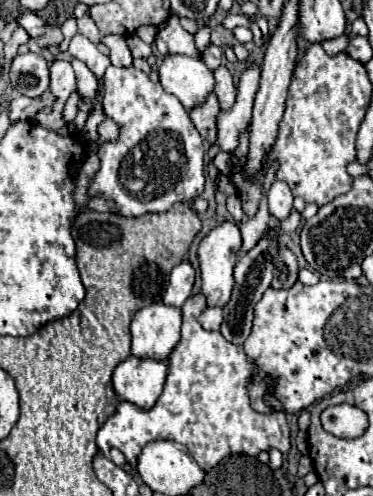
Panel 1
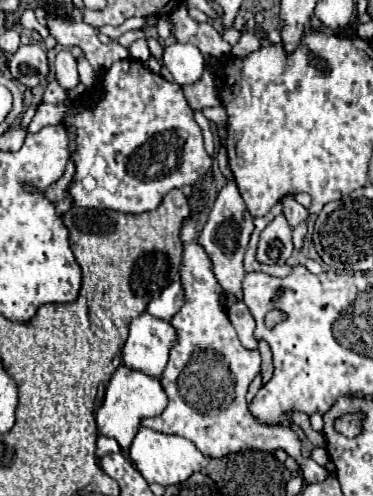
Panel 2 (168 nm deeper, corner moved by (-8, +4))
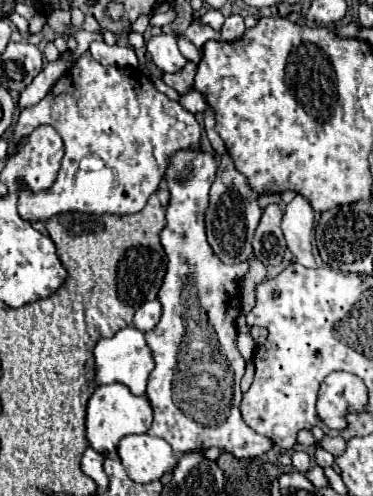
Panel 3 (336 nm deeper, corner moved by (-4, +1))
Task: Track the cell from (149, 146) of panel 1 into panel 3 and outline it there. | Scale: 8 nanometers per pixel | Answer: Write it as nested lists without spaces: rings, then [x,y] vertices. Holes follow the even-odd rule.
[[[84,53],[40,103],[22,109],[12,149],[38,125],[52,125],[62,137],[66,153],[58,179],[50,189],[44,193],[20,191],[18,213],[28,221],[48,221],[66,211],[138,213],[164,181],[172,151],[200,151],[202,137],[196,117],[160,93],[140,69],[102,65],[90,53]]]

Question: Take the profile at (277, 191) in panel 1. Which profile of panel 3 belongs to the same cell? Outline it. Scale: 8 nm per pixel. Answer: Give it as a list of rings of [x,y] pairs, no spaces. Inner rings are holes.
[[[296,195],[294,201],[290,201],[284,209],[282,231],[288,249],[296,257],[296,263],[304,267],[316,267],[312,257],[312,245],[310,245],[312,227],[314,227],[314,209],[302,195]]]

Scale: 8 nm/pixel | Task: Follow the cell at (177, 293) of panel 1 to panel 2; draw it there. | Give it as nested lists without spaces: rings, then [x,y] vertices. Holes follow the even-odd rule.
[[[174,282],[158,298],[152,298],[146,310],[158,320],[170,320],[180,310],[180,304],[184,304],[182,296],[184,292],[180,292],[180,282]]]

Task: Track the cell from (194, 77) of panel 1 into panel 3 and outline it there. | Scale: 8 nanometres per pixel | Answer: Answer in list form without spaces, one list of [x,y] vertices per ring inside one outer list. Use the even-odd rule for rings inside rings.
[[[162,33],[158,37],[152,37],[146,43],[148,53],[152,55],[152,63],[162,71],[162,73],[176,73],[182,71],[188,59],[180,53],[178,41],[172,33]]]

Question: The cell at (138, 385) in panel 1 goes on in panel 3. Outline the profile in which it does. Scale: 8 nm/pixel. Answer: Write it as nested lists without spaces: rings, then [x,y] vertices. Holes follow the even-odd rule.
[[[110,383],[98,387],[88,401],[86,411],[86,439],[88,443],[106,455],[116,451],[122,437],[130,433],[146,433],[152,425],[152,403],[148,403],[146,395],[132,395],[124,383]]]

